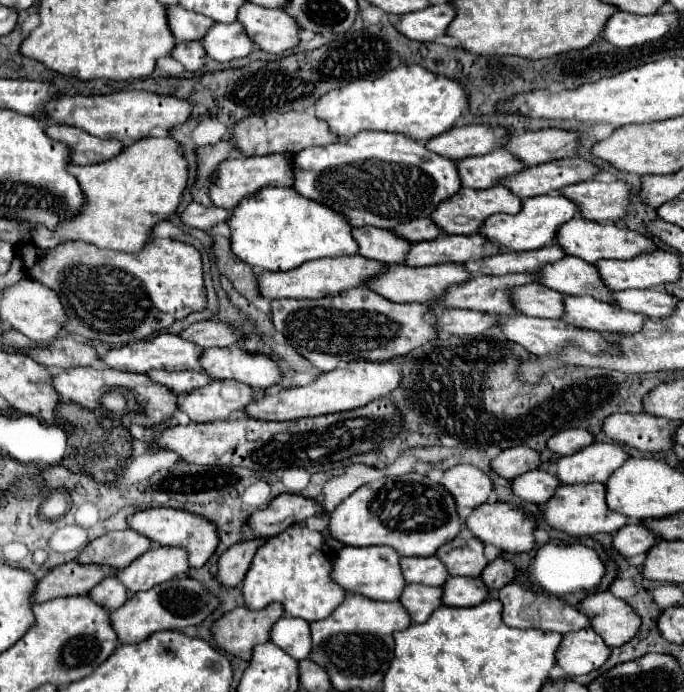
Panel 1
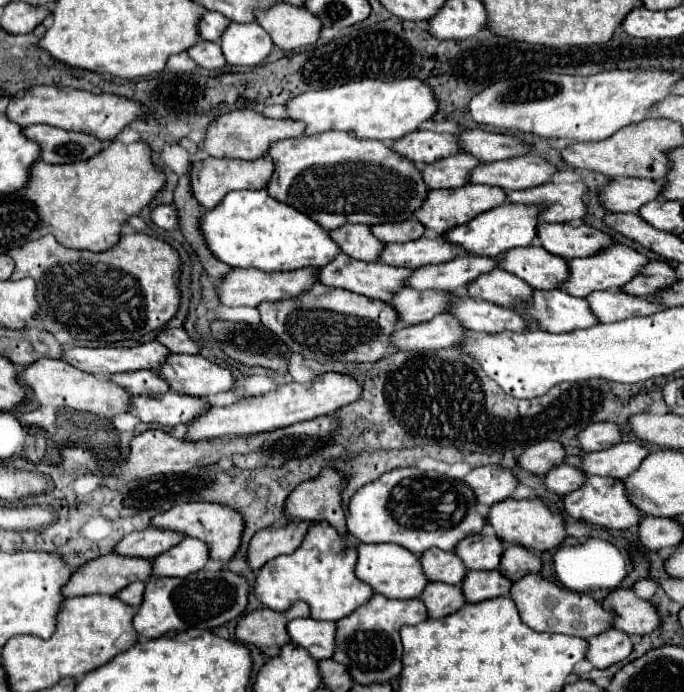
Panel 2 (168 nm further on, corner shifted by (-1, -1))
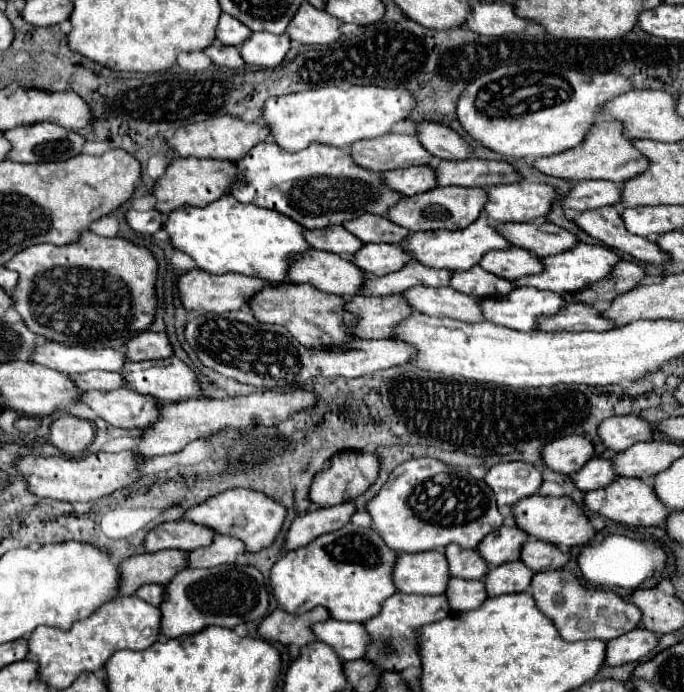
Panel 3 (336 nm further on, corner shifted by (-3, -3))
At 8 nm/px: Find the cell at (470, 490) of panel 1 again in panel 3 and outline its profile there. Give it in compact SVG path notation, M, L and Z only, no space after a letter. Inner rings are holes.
M503 462L489 468L483 480L495 492L497 506L509 506L539 490L541 470L527 462Z

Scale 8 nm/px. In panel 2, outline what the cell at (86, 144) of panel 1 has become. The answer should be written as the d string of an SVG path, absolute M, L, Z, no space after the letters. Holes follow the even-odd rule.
M33 124L23 130L23 134L37 142L41 148L41 160L49 164L69 164L95 156L101 152L101 140L83 134L83 132L67 132L47 124Z

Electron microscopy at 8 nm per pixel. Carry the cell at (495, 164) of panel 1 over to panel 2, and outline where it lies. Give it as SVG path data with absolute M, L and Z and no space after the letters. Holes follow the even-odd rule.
M455 154L447 156L443 160L431 162L431 164L421 164L417 170L421 172L421 178L427 188L461 188L463 184L469 182L469 170L475 166L475 158L471 154Z

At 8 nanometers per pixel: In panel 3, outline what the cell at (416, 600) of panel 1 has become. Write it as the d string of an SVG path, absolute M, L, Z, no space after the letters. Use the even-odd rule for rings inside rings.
M451 578L449 580L445 596L447 596L449 608L453 612L475 610L487 598L483 582L479 582L479 580L461 580L461 578Z

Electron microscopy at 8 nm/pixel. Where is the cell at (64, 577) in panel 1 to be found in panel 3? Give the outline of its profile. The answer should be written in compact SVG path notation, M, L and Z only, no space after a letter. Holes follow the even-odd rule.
M181 550L129 556L119 564L119 596L131 596L143 584L167 584L183 568L187 568L187 554Z

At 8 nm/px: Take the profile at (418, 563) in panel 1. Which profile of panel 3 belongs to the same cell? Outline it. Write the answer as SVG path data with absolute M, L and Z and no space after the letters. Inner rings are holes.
M449 544L445 548L445 558L451 576L463 580L483 580L487 574L487 564L483 564L481 556L475 550L463 550L457 544Z

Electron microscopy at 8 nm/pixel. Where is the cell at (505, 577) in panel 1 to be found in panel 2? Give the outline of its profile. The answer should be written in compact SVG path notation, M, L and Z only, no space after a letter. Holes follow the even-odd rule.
M511 544L503 552L503 558L499 564L499 570L513 582L517 582L519 578L523 578L527 574L537 574L537 572L541 572L541 568L543 568L541 554L525 548L525 546L519 546L519 544Z

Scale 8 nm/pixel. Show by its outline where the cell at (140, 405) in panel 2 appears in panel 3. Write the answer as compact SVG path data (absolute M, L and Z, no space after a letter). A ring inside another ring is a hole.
M119 388L113 392L83 392L83 404L117 428L143 430L159 420L161 402L155 396L139 396L139 392Z

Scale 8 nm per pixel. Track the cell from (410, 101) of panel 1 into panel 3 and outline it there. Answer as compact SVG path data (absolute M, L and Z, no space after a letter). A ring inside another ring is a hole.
M349 86L333 90L309 90L269 98L263 110L263 122L271 128L273 140L289 152L299 152L311 142L337 148L349 148L355 140L371 140L389 134L393 126L407 120L415 110L415 96L407 88Z

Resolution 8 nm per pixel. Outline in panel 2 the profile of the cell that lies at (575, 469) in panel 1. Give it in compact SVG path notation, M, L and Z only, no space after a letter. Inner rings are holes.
M619 442L607 450L583 454L581 470L585 474L597 474L597 476L611 476L603 472L617 472L613 478L625 480L633 470L639 468L639 464L649 456L649 450L641 442Z

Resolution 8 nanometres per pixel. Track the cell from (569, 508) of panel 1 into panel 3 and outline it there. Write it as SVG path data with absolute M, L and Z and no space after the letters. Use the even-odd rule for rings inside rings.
M617 478L607 488L585 492L585 508L593 514L601 514L607 520L627 526L661 526L665 522L665 506L655 496L653 488L639 478Z

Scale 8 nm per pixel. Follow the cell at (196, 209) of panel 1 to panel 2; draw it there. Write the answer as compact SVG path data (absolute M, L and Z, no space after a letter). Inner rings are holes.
M159 204L151 210L151 222L163 230L175 230L179 226L175 208L171 208L167 204Z

